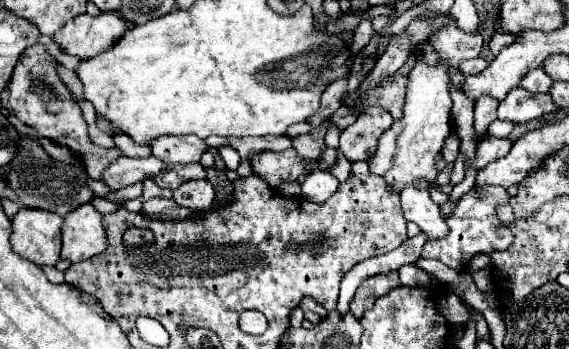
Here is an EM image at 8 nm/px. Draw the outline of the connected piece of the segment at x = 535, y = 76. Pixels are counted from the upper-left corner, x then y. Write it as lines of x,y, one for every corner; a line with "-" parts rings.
537,68
537,70
531,70
523,76
523,80
519,82
521,88
527,88
529,92
543,92
547,94
553,86
553,78
549,78
543,68

